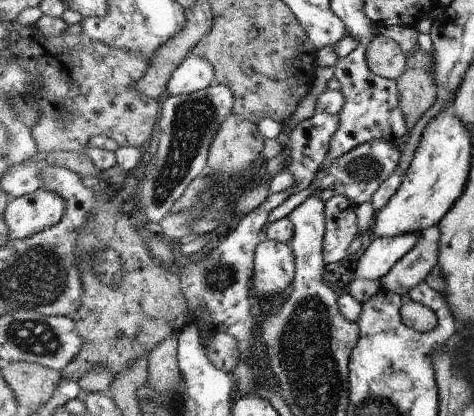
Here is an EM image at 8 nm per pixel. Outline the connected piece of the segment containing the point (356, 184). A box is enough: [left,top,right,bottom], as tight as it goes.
[260,140,401,238]

